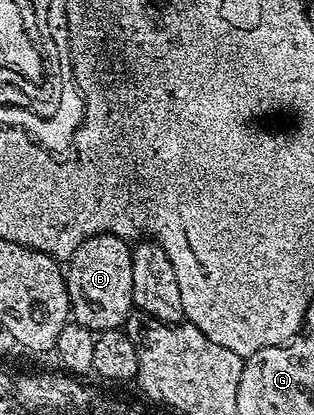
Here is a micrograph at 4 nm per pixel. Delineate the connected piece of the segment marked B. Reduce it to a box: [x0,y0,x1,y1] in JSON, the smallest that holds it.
[64,233,135,335]

